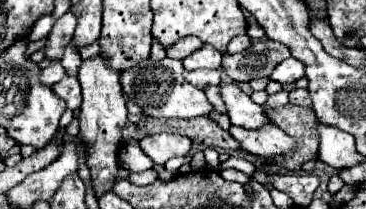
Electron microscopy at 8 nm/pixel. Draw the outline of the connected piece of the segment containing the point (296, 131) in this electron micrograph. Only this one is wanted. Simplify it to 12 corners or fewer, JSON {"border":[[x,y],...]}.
{"border":[[287,104],[265,114],[297,140],[287,158],[271,158],[289,170],[315,158],[319,134],[311,108]]}

